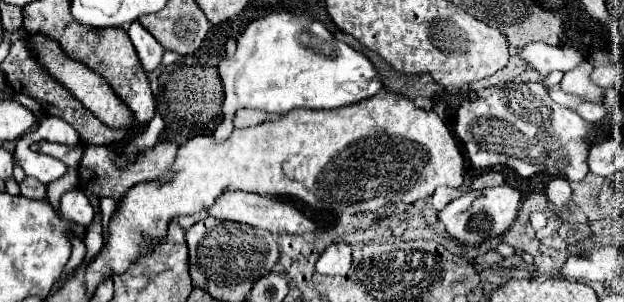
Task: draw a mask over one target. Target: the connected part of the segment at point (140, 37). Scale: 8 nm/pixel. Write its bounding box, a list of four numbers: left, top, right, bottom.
[129,21,165,73]

